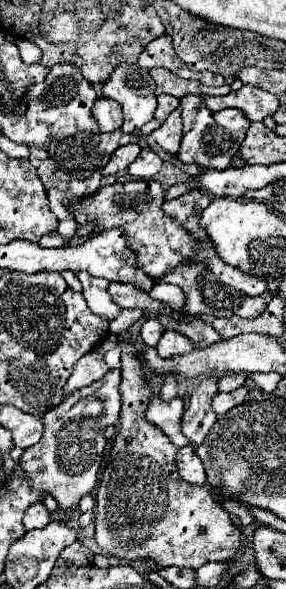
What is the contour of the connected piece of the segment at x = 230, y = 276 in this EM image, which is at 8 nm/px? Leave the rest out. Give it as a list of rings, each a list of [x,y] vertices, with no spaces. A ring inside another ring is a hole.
[[[129,180],[129,182],[115,182],[109,186],[101,186],[95,194],[87,196],[87,198],[79,198],[79,202],[67,202],[67,208],[71,212],[75,212],[75,222],[79,224],[93,224],[93,232],[89,238],[93,238],[95,234],[103,232],[103,230],[111,230],[111,228],[121,228],[125,232],[127,238],[127,246],[133,250],[133,254],[137,256],[137,266],[157,278],[163,276],[165,272],[173,270],[179,262],[193,258],[197,262],[207,262],[209,270],[217,276],[217,280],[221,280],[223,284],[241,290],[247,296],[259,296],[259,294],[267,294],[267,282],[259,280],[255,276],[249,276],[233,266],[227,266],[221,262],[221,258],[215,254],[215,248],[211,246],[211,242],[205,244],[205,248],[199,248],[195,238],[191,234],[187,234],[175,220],[171,220],[169,216],[165,216],[161,212],[161,204],[163,204],[163,188],[159,182],[147,182],[147,180]]]

